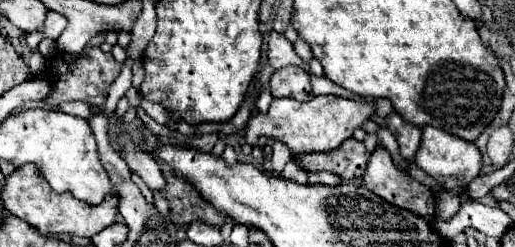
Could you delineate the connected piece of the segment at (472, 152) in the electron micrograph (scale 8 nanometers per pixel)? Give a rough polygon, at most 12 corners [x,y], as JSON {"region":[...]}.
{"region":[[423,129],[415,163],[443,189],[481,173],[475,143]]}

